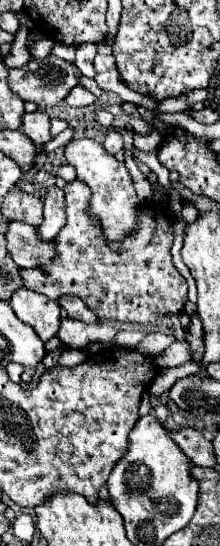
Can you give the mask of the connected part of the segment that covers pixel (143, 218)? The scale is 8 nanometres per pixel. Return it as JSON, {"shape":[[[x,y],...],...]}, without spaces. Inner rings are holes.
{"shape":[[[81,180],[67,182],[65,190],[65,202],[67,202],[67,224],[61,228],[53,244],[57,244],[57,256],[53,264],[47,264],[47,268],[29,268],[21,270],[21,278],[25,282],[25,288],[45,294],[51,300],[59,300],[65,294],[79,296],[89,308],[95,310],[99,318],[105,320],[121,320],[121,322],[135,322],[135,324],[157,324],[163,316],[175,316],[181,314],[187,300],[187,282],[179,274],[179,270],[171,262],[171,244],[173,244],[173,218],[169,214],[169,204],[163,202],[149,202],[137,206],[137,228],[133,234],[125,236],[125,240],[119,240],[119,244],[105,244],[101,240],[101,224],[89,216],[89,186],[81,184]]]}

